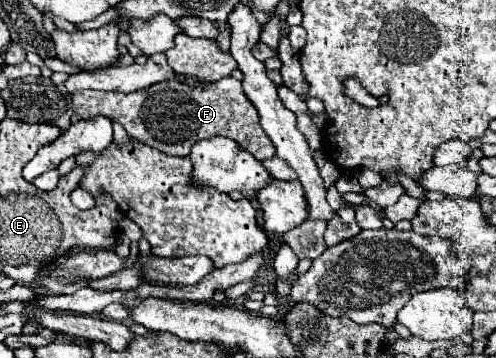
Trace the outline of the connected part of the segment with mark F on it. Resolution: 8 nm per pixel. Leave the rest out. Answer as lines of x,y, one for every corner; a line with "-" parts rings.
222,78
216,84
208,86
188,86
178,80
158,82
150,88
120,94
120,92
102,92
102,90
78,90
72,94
74,114
80,120
90,120
96,116
116,118
128,132
128,136
138,138
140,142
170,154
170,156
188,156
190,148
206,138
226,136
244,146
250,154
258,160
268,160
276,156
276,148
272,140
260,126
260,118
252,102
248,102
240,80
236,78

